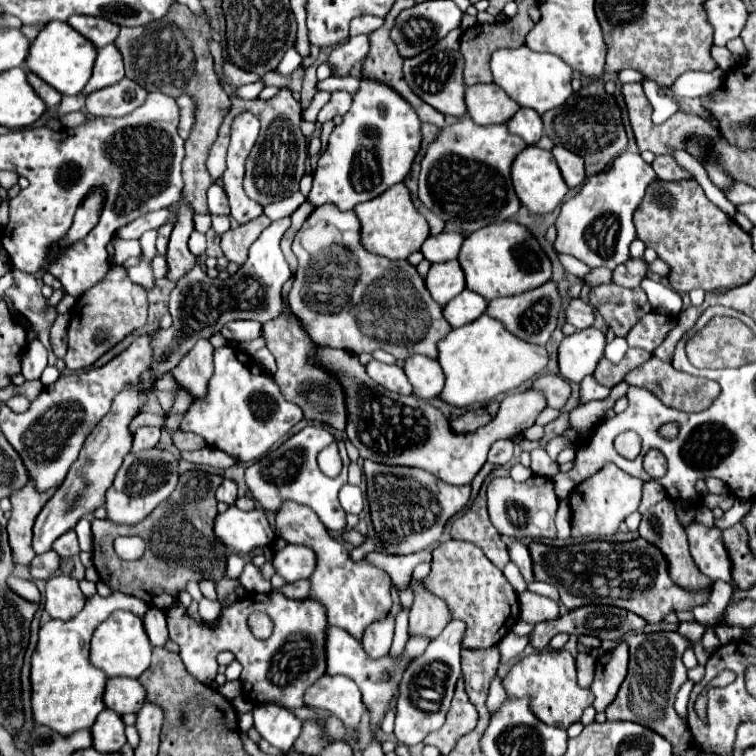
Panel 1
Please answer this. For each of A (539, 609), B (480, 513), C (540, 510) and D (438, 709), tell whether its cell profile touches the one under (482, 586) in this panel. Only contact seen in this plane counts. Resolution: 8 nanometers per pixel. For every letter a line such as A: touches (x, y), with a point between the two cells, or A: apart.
A: touches (519, 606)
B: touches (480, 549)
C: apart
D: touches (465, 630)

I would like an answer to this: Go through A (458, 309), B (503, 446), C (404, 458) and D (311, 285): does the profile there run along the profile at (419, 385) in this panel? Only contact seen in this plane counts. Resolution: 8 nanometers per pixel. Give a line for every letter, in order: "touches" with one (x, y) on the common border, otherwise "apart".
A: apart
B: apart
C: touches (421, 397)
D: touches (420, 354)

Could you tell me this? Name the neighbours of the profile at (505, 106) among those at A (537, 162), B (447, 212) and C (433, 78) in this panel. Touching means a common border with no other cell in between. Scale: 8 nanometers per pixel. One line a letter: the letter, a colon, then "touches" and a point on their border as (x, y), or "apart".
A: apart
B: touches (482, 124)
C: touches (464, 100)

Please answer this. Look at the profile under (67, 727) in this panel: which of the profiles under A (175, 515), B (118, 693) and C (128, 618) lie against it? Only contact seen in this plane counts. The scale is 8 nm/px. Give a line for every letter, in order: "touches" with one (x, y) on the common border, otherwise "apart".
A: touches (132, 596)
B: touches (103, 693)
C: touches (97, 627)

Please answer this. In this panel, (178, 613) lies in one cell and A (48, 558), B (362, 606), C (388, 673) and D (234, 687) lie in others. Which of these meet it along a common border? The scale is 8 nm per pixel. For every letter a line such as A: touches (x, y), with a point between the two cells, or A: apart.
A: apart
B: touches (323, 606)
C: touches (325, 650)
D: touches (241, 685)

